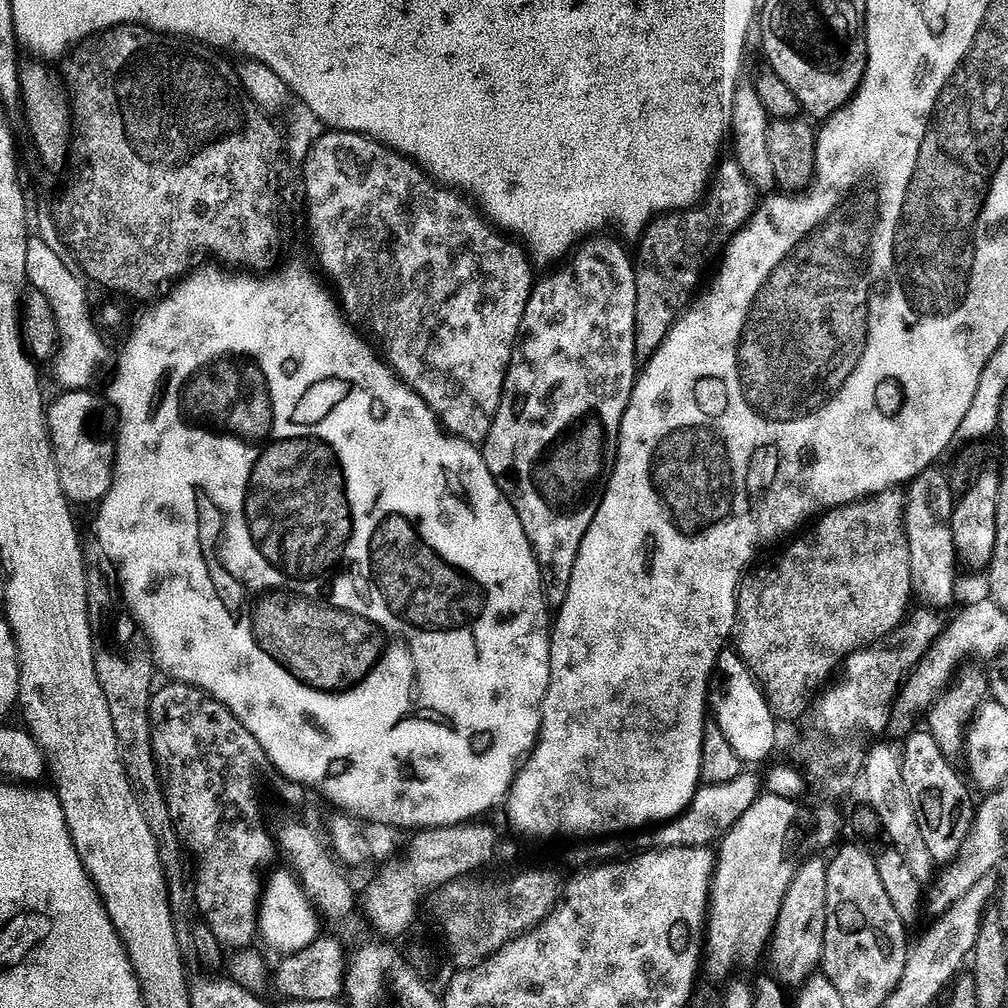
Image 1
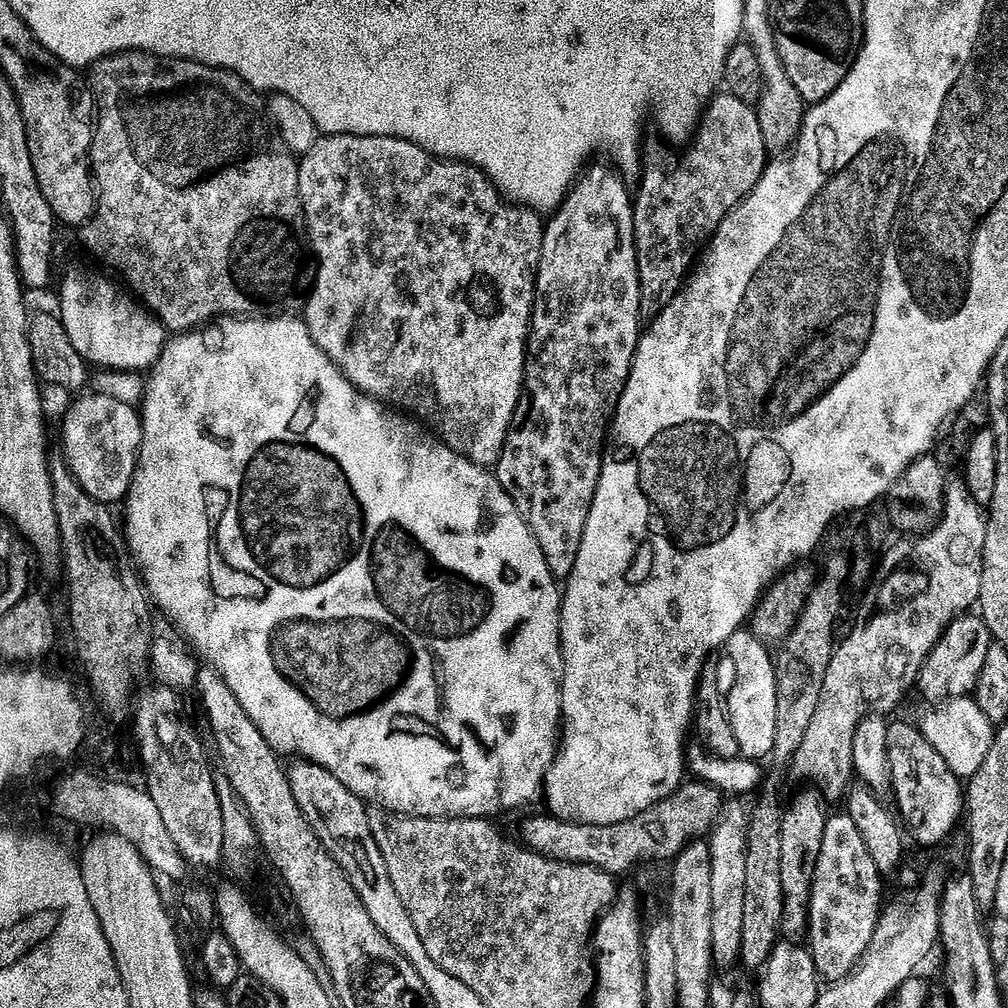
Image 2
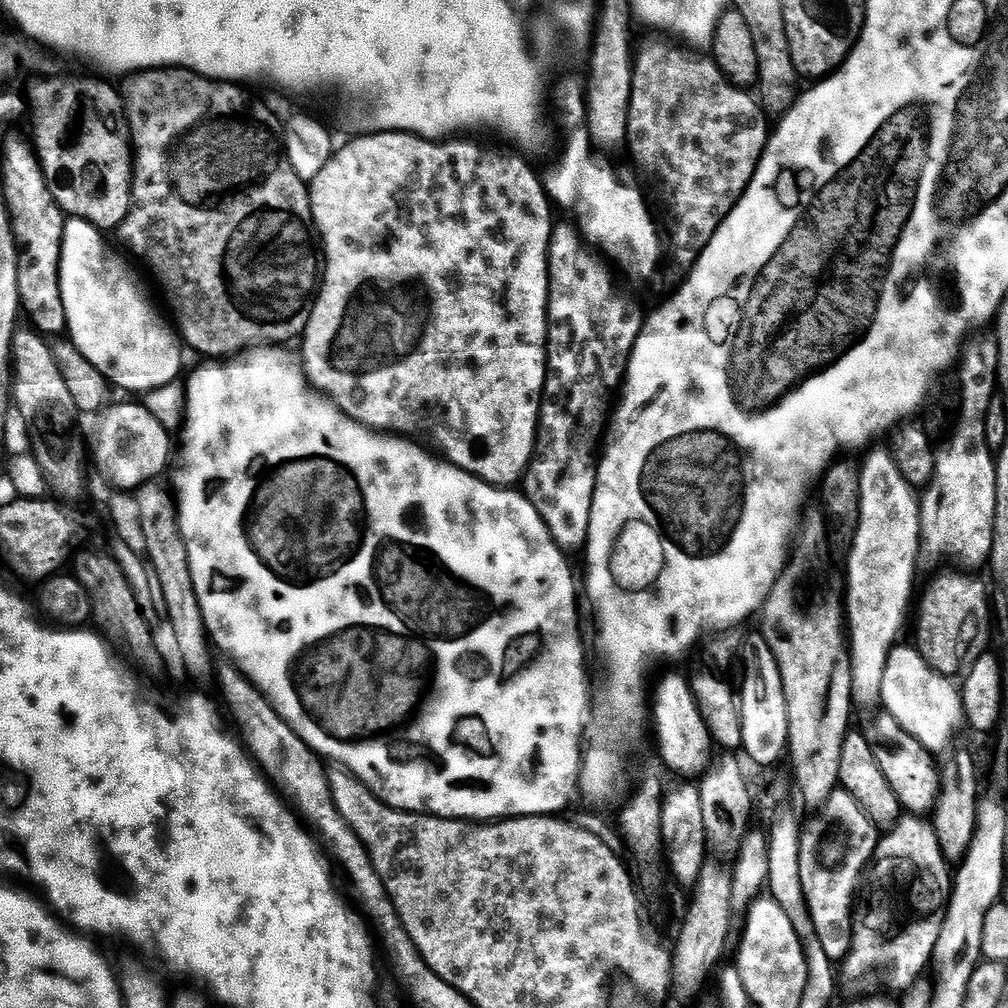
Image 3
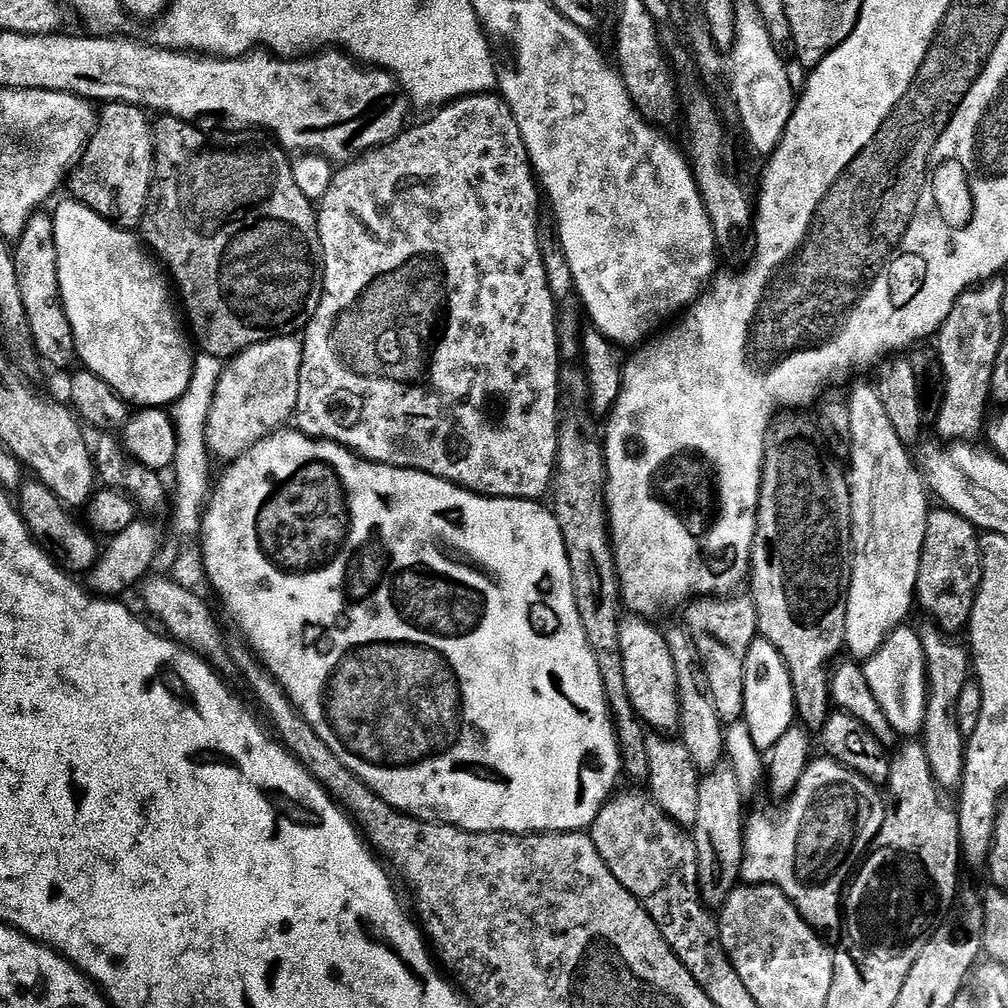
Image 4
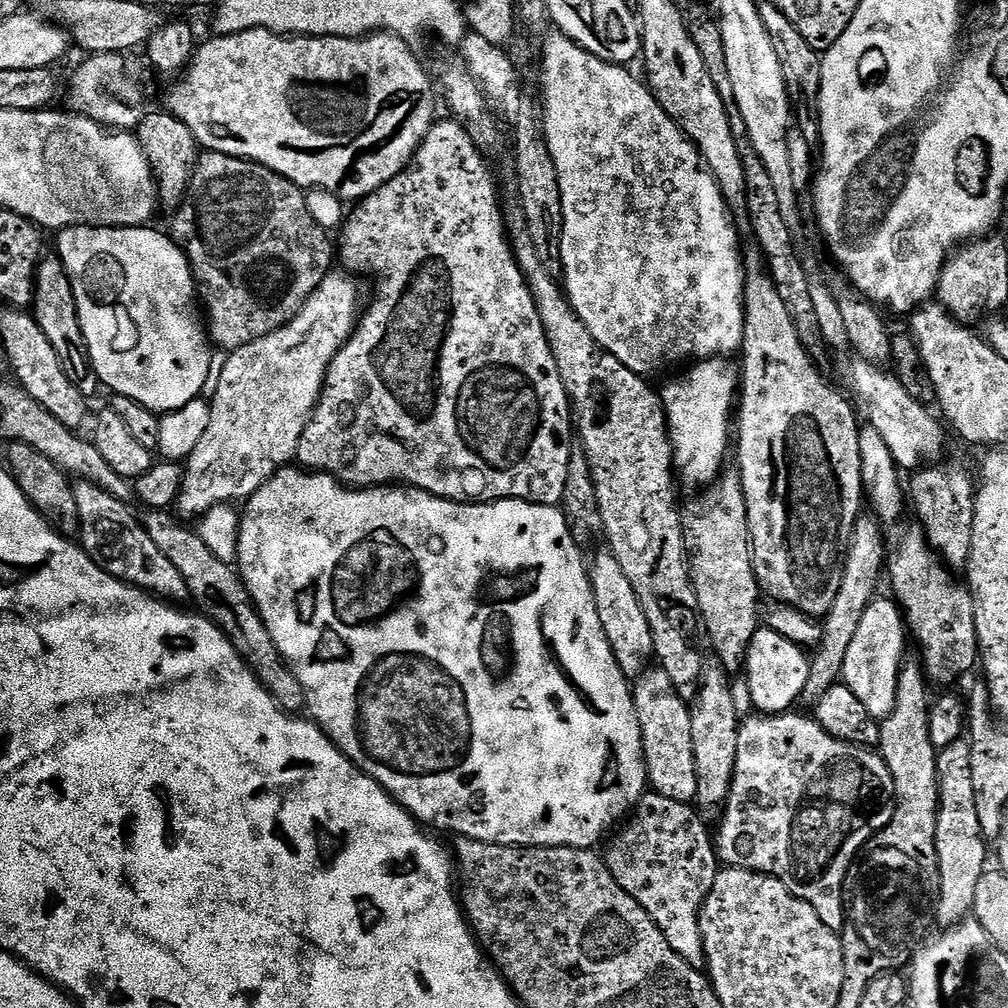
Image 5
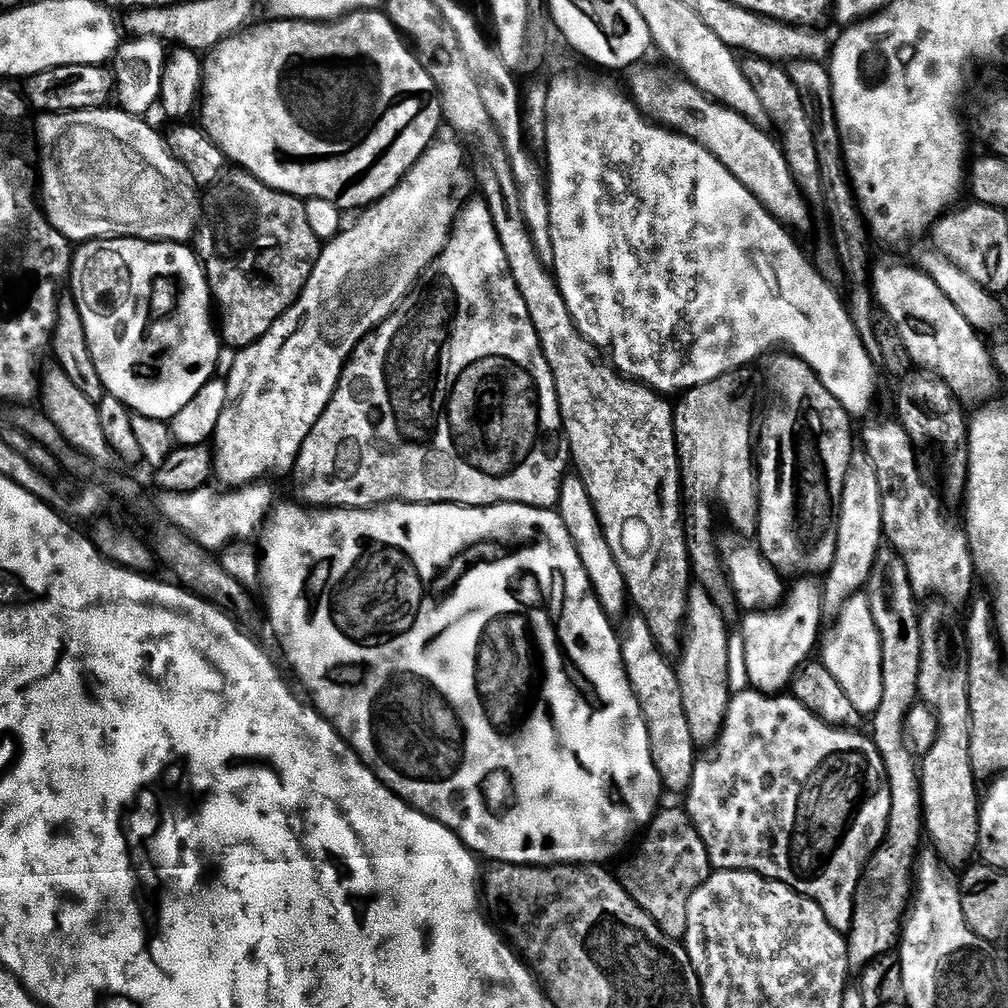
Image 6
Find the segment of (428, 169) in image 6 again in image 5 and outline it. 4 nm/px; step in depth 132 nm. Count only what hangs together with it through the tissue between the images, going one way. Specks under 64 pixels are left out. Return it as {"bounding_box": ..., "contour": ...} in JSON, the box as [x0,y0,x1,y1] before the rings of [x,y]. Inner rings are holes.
{"bounding_box":[183,270,362,518],"contour":[[[344,270],[329,272],[290,323],[266,338],[258,338],[229,351],[228,361],[221,368],[219,365],[215,377],[216,393],[210,396],[210,426],[206,426],[206,434],[202,434],[183,465],[183,487],[186,496],[188,492],[188,512],[193,518],[203,516],[216,504],[247,501],[273,474],[296,460],[298,442],[324,388],[324,375],[336,357],[336,351],[352,335],[362,312],[360,292],[351,279],[355,280]]]}

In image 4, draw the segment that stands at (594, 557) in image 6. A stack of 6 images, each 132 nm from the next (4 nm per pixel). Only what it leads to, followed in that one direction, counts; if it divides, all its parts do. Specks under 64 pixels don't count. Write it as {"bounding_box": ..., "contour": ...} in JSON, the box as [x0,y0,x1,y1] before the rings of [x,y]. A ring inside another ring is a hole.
{"bounding_box":[621,614,680,734],"contour":[[[631,614],[621,619],[622,674],[626,678],[626,694],[641,721],[657,733],[672,734],[680,726],[678,676],[674,670],[674,658],[670,658],[668,637],[652,624],[655,623],[649,622],[645,617]]]}

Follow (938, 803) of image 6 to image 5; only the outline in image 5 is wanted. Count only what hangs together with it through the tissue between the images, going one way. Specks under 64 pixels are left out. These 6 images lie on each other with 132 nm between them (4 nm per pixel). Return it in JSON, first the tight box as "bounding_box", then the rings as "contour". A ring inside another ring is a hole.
{"bounding_box":[934,738,989,928],"contour":[[[961,738],[954,746],[939,749],[936,758],[936,781],[940,791],[936,827],[940,894],[934,916],[937,925],[942,925],[942,928],[955,927],[969,917],[978,878],[984,876],[984,863],[988,860],[989,845],[982,834],[982,826],[978,822],[978,809],[974,802],[974,778],[970,774],[971,749],[971,743]]]}

